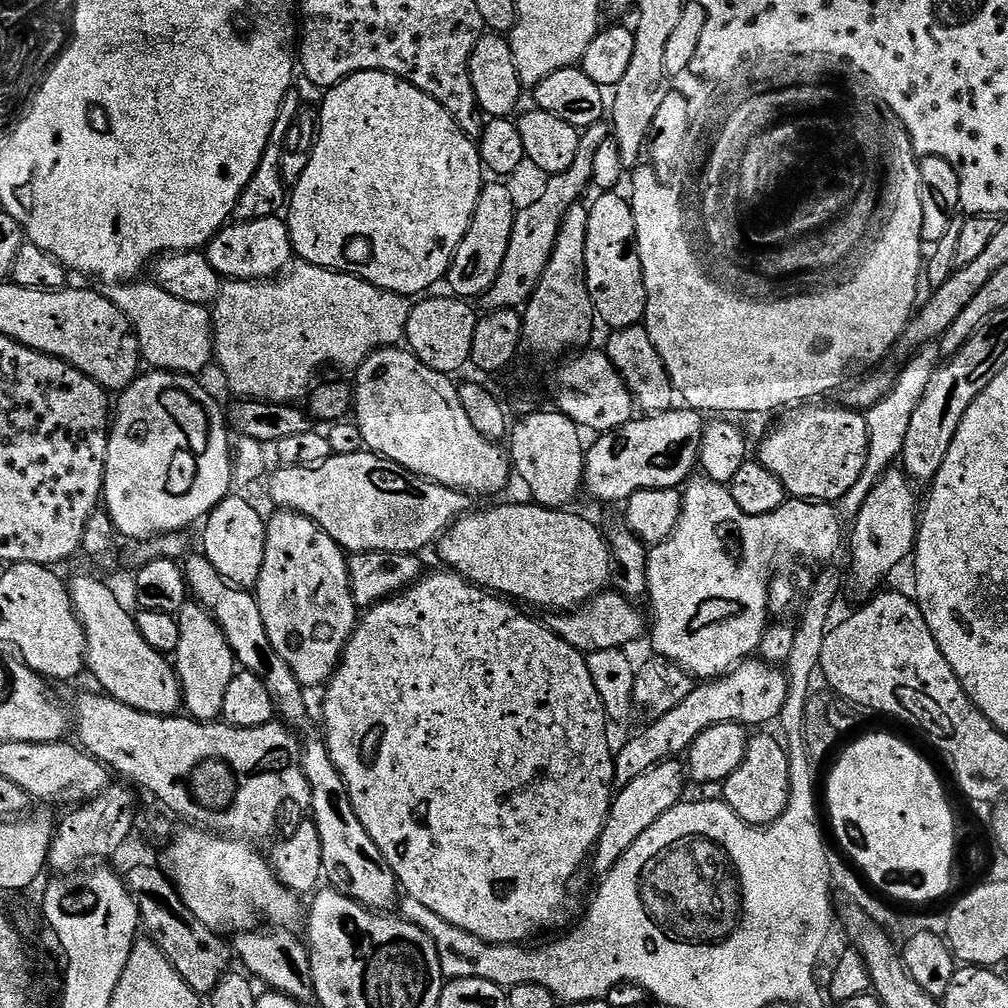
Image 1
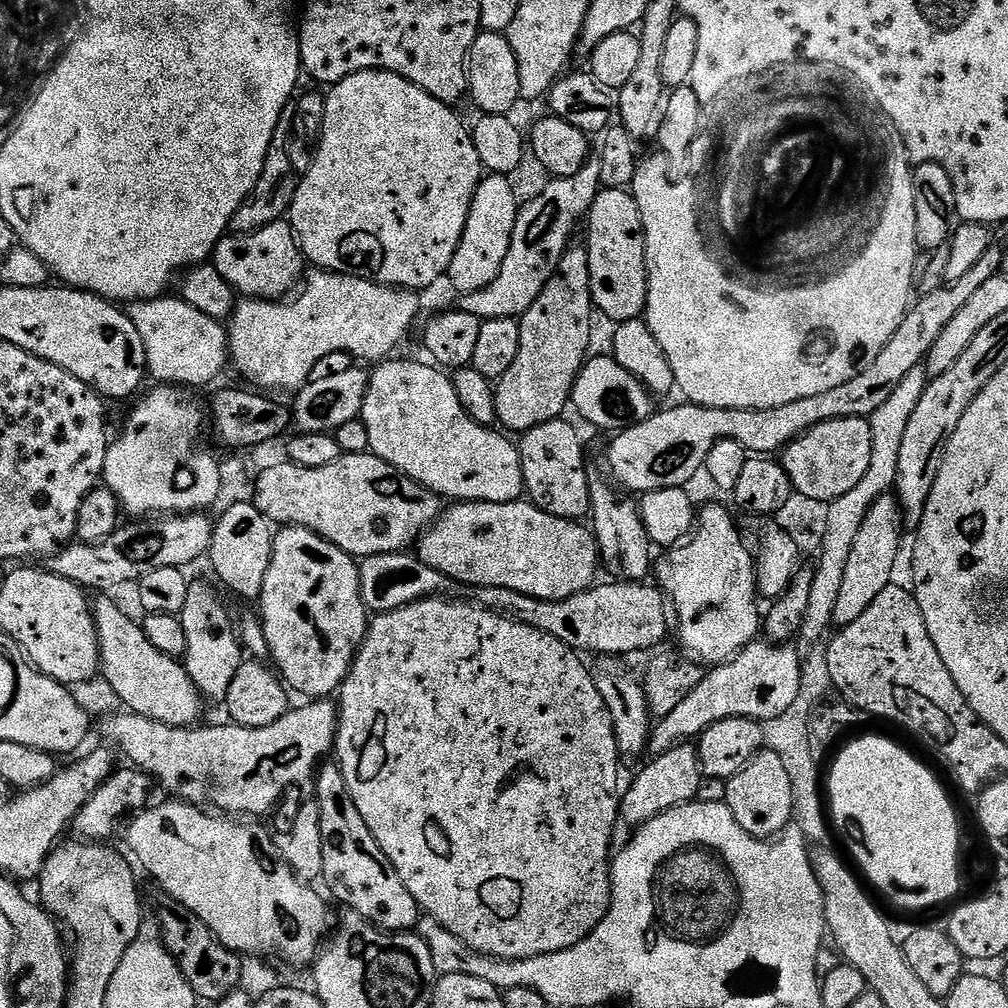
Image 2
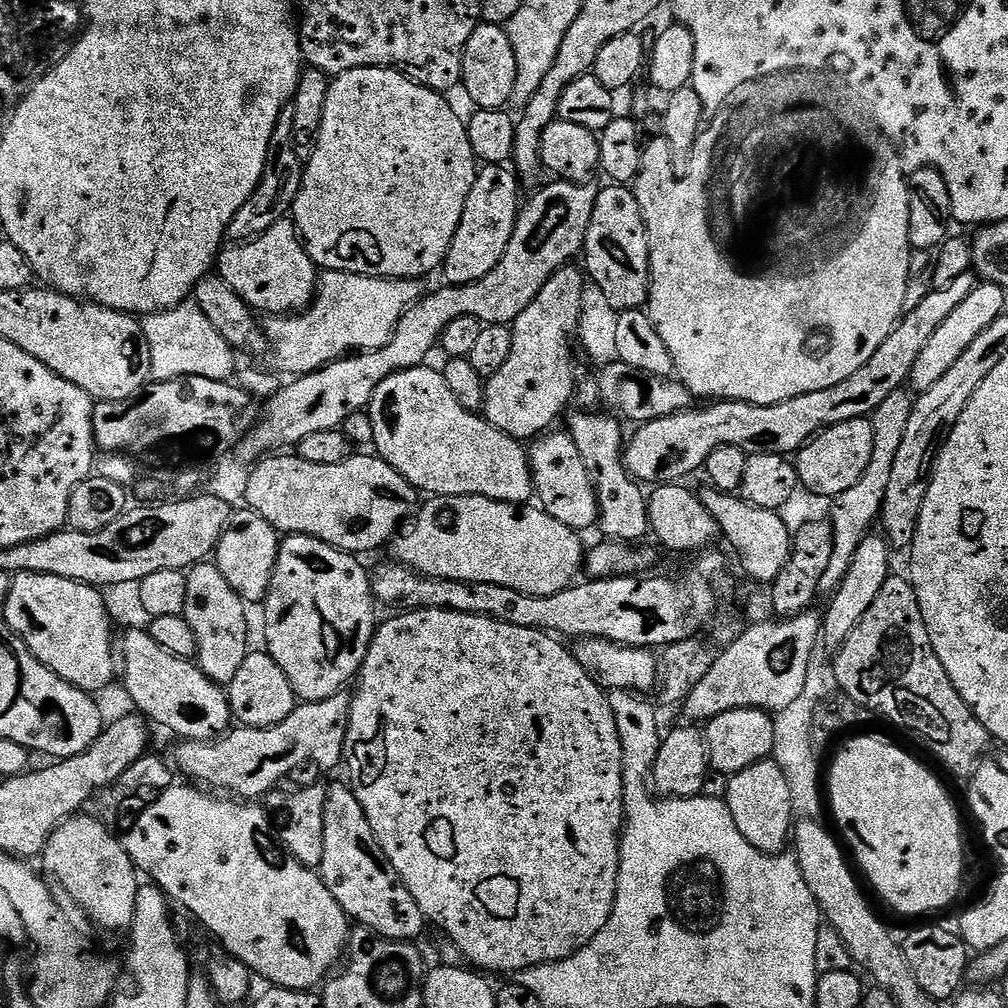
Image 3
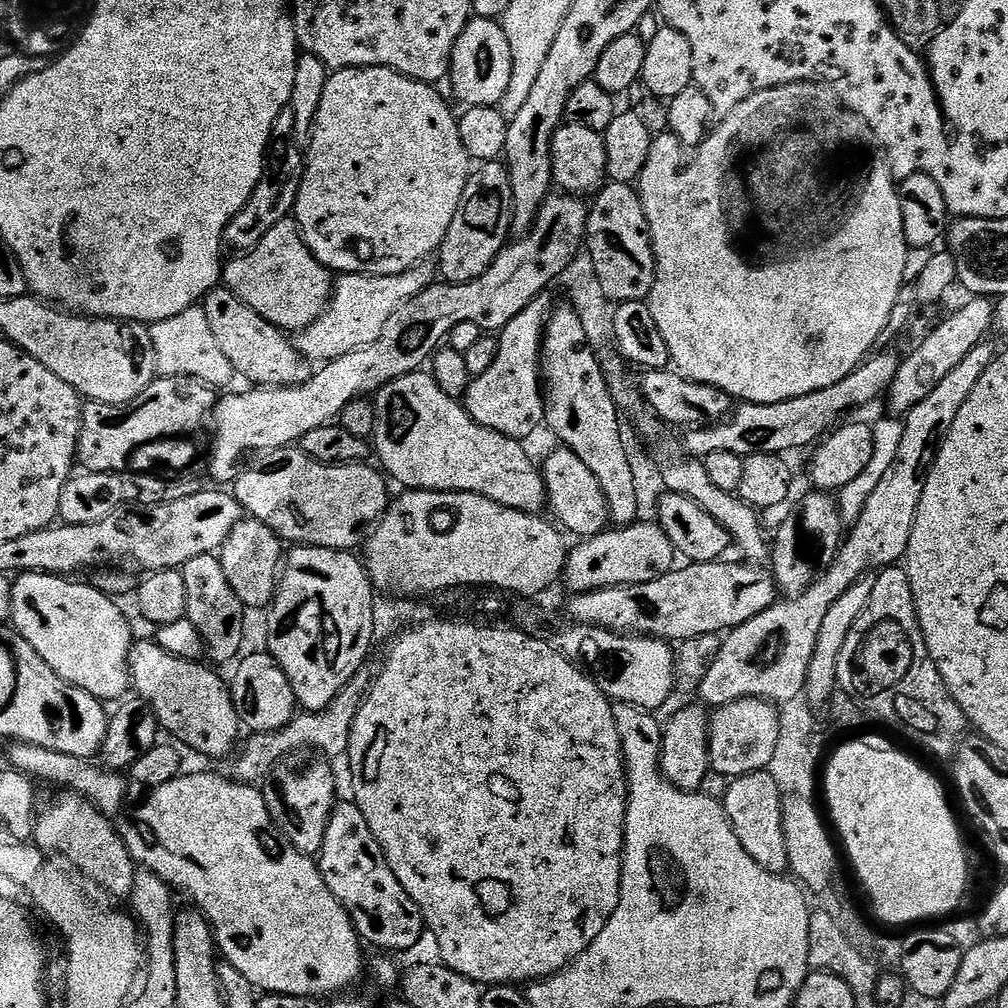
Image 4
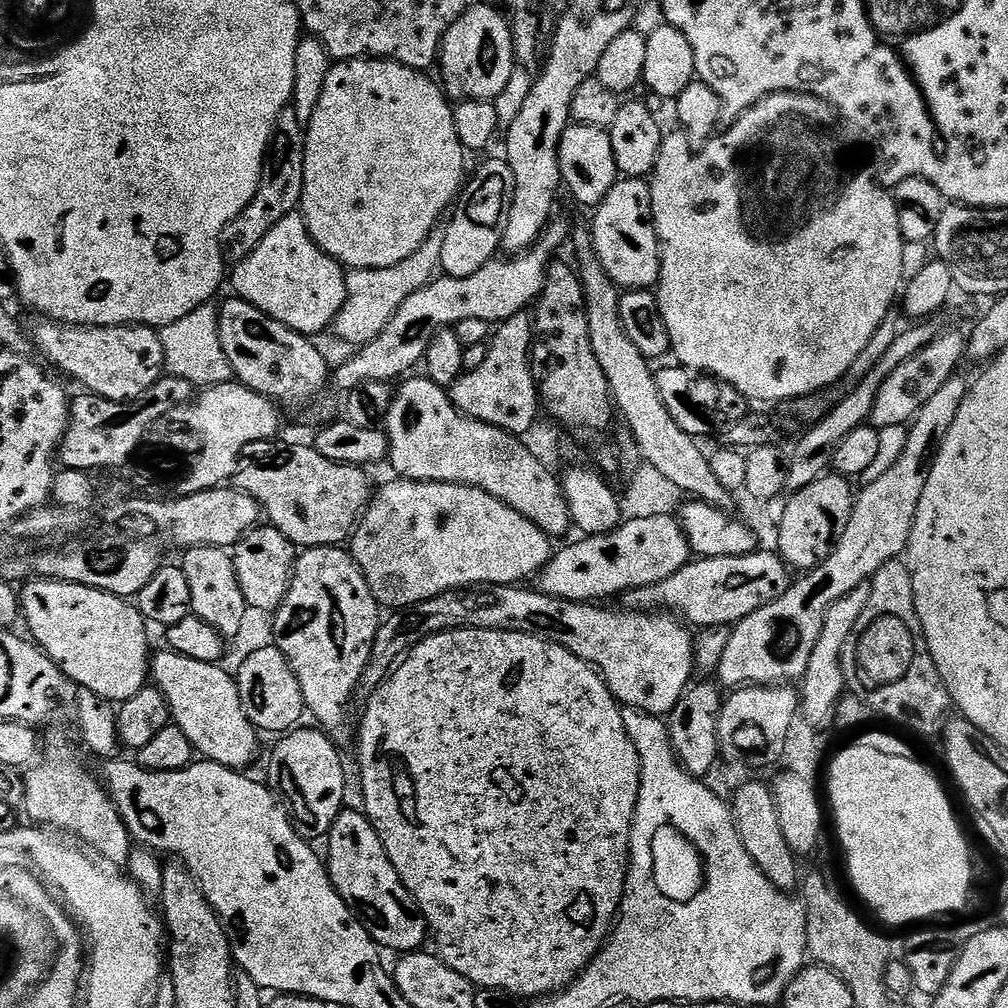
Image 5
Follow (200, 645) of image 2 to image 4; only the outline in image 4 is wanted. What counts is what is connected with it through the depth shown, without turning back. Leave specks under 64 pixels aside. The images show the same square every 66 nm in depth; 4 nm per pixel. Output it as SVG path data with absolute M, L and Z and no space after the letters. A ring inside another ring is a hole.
M202 554L198 558L190 558L190 562L184 564L182 571L186 582L186 610L188 611L186 619L199 630L200 636L204 639L207 659L231 665L245 651L246 609L238 594L230 590L230 582L226 582L226 574L222 571L219 555Z

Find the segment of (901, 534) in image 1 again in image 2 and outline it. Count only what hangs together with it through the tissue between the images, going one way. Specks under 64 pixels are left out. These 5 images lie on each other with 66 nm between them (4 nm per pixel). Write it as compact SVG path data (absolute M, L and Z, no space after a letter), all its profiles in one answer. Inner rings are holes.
M892 494L880 496L878 502L870 506L870 514L866 514L866 519L862 521L854 546L850 546L850 559L846 561L846 574L842 577L842 591L838 593L838 603L832 611L832 622L837 629L850 626L850 622L862 618L862 614L866 614L870 607L870 602L874 602L874 598L878 598L878 594L882 594L882 590L886 590L886 586L893 583L892 571L895 570L896 559L900 556L900 528L902 529L902 513L899 499Z

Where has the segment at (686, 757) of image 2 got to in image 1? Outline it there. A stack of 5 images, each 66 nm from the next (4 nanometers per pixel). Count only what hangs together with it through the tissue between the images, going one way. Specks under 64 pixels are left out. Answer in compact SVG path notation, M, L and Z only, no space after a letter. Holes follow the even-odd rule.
M673 758L663 760L658 766L646 770L638 778L634 778L634 782L623 785L615 793L606 826L596 843L594 861L596 860L597 873L610 871L622 858L622 854L626 854L626 850L630 850L630 846L634 846L634 842L638 842L638 838L642 838L642 834L646 834L646 830L650 830L650 826L654 826L654 822L662 818L662 814L666 814L666 810L685 799L684 780L686 781L685 765Z

